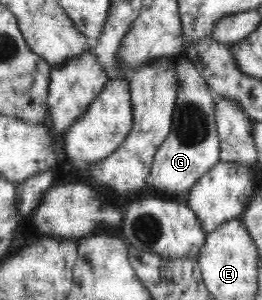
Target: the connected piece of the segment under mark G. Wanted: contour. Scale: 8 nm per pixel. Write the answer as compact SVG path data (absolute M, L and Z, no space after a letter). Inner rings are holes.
M179 58L177 71L177 100L169 136L160 144L150 170L151 184L165 192L187 192L219 162L220 140L215 118L215 94L189 60Z

